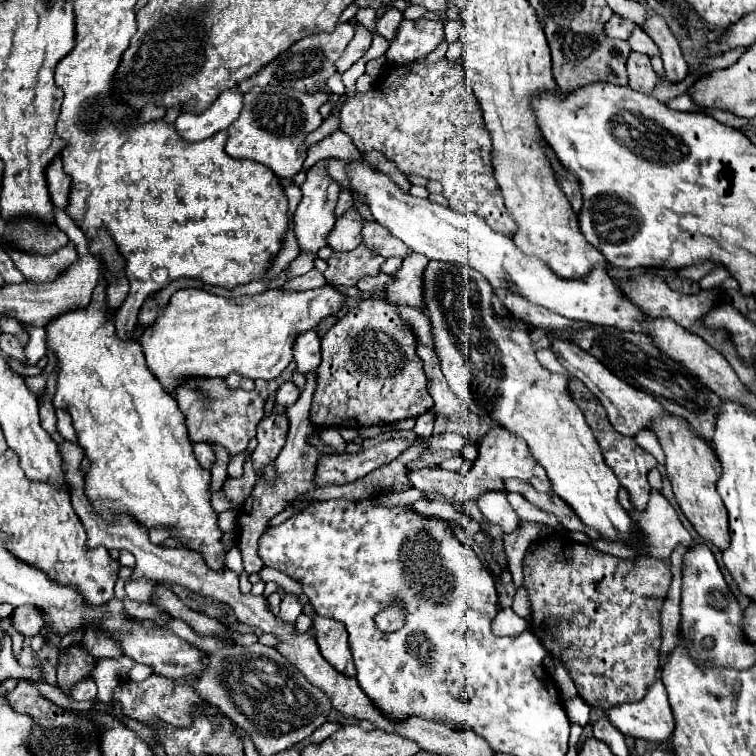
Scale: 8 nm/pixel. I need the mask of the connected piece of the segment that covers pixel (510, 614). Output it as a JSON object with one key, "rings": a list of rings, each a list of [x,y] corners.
{"rings":[[[501,608],[493,620],[493,632],[499,636],[517,636],[527,628],[525,620],[517,616],[511,608]]]}

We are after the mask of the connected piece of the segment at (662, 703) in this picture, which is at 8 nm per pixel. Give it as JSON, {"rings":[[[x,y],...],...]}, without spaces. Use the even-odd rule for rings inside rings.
{"rings":[[[657,678],[657,684],[649,688],[645,700],[609,708],[605,716],[623,734],[633,736],[633,738],[655,740],[655,742],[669,740],[675,728],[667,692],[659,678]]]}

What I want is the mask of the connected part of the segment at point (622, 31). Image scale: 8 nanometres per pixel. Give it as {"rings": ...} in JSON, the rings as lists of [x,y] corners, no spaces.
{"rings":[[[613,14],[611,20],[605,24],[605,32],[609,36],[621,38],[621,40],[627,40],[631,36],[633,28],[635,28],[635,22],[631,22],[631,20],[627,20],[627,18],[619,16],[619,14]]]}

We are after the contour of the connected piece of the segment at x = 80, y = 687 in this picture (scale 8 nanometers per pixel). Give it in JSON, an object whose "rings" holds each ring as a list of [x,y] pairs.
{"rings":[[[85,678],[83,682],[75,684],[73,688],[73,698],[75,700],[93,700],[97,696],[97,686],[93,678]]]}

